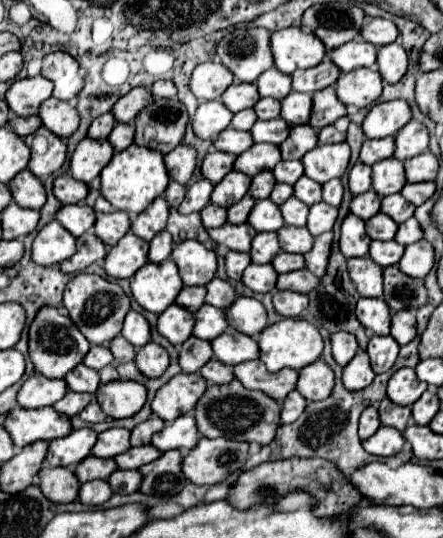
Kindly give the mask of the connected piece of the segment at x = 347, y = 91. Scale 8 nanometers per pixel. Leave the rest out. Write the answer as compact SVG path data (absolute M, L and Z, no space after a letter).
M358 68L346 72L336 82L338 100L354 108L366 108L374 104L380 92L382 92L382 78L372 68Z

